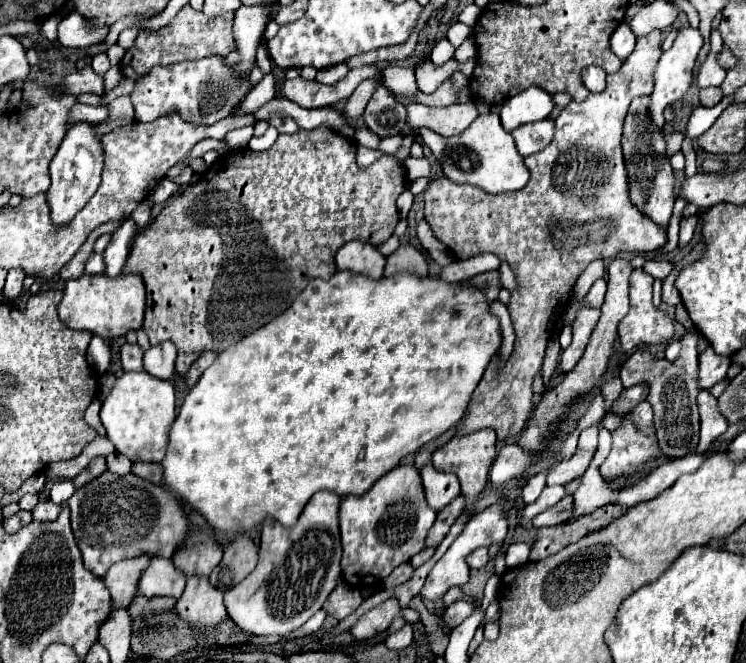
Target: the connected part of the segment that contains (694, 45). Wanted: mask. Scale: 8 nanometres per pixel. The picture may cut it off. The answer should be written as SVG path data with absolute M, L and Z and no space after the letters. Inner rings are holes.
M687 26L687 28L679 30L679 34L677 34L677 38L675 38L675 42L671 46L671 50L663 52L663 56L659 60L657 74L655 74L655 90L651 92L651 108L649 108L651 110L651 118L653 118L653 122L655 122L658 128L662 129L665 124L665 118L663 118L665 106L669 106L671 102L677 102L687 92L687 88L691 86L693 64L697 60L697 54L699 54L703 42L705 40L703 40L701 32L695 30L695 28L691 28L691 26Z

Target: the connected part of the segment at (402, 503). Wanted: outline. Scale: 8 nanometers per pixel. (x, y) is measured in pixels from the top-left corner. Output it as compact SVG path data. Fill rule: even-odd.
M399 464L395 466L389 474L379 478L369 492L363 496L345 496L341 500L341 510L339 510L339 524L341 524L341 542L343 542L343 560L341 560L341 570L343 578L347 584L355 588L371 588L375 582L387 578L393 568L397 568L403 562L409 562L417 552L425 548L425 536L429 528L435 522L437 512L429 508L421 484L421 476L413 464Z

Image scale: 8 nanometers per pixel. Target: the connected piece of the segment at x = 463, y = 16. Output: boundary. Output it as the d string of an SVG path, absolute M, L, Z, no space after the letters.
M470 4L460 13L458 20L467 24L469 27L473 27L477 23L477 18L479 18L480 14L481 13L475 13L475 5Z

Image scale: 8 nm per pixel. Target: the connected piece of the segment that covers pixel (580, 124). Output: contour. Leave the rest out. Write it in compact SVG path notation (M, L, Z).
M653 30L647 36L637 38L635 50L623 60L621 70L607 76L605 92L589 94L583 102L571 102L569 106L565 106L559 118L555 120L553 142L545 150L525 158L525 166L531 172L531 180L525 188L509 194L491 196L485 194L481 188L477 190L471 184L455 184L445 176L433 180L427 186L423 194L425 220L431 226L433 234L459 260L467 260L483 252L497 254L499 260L509 262L511 270L519 280L519 290L513 292L509 302L509 312L517 336L515 350L503 368L499 368L499 356L493 358L471 398L471 404L463 418L463 426L459 428L457 436L481 430L483 426L493 428L499 440L507 440L509 436L521 434L525 422L533 412L533 378L541 370L549 336L559 324L561 314L567 310L573 296L575 280L581 276L581 272L597 258L611 260L621 254L645 254L655 252L667 244L667 228L657 228L653 220L649 220L647 216L643 216L643 212L637 212L637 208L633 208L633 202L629 200L629 182L621 152L623 118L635 96L649 96L649 92L653 90L653 68L657 66L661 52L661 30Z

